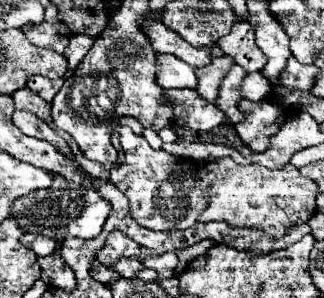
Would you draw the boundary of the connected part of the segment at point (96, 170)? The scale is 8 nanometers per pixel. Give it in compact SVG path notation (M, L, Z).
M56 131L62 139L66 139L66 143L68 143L68 147L72 149L72 155L74 155L74 159L78 161L78 165L88 173L88 175L92 175L92 177L98 177L98 179L102 179L102 181L108 181L110 179L110 169L112 169L112 165L110 163L106 163L106 165L100 165L100 163L94 163L94 161L88 161L84 155L82 155L82 151L78 149L78 145L74 143L74 139L68 135L68 133L64 133L64 131Z

